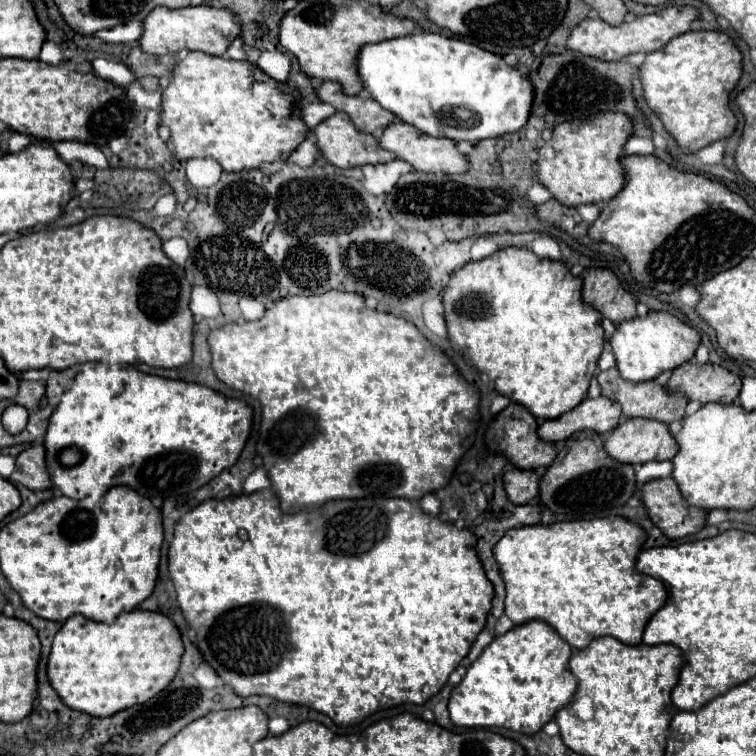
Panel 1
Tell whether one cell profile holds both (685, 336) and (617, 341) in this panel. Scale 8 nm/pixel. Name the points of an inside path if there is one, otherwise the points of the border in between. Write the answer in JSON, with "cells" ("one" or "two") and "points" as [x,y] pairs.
{"cells":"one","points":[[685,334],[677,328],[668,333]]}

